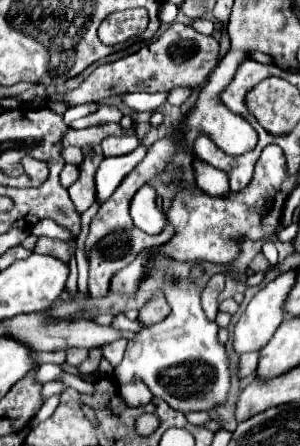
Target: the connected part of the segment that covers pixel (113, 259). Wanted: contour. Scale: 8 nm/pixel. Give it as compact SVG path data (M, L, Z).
M167 225L159 236L149 236L143 234L139 228L127 228L127 230L115 230L111 234L107 234L105 238L101 238L91 250L89 250L89 294L93 298L101 298L107 294L109 286L111 286L111 278L113 274L117 274L119 270L123 270L125 266L129 266L141 252L145 252L151 246L161 246L168 241L174 234L174 229Z

